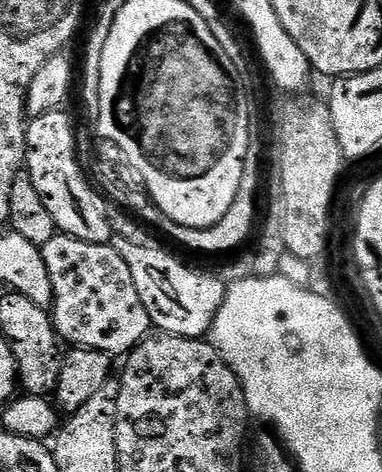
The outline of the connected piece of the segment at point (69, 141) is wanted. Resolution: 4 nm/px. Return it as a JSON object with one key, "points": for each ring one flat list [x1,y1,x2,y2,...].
{"points":[[64,111,47,113,28,121,26,171,30,179,34,179,34,187,38,187,38,195,42,195,42,203,46,203,59,232,86,243,106,245,113,240,108,213,80,170,80,161,76,158,76,133]]}

